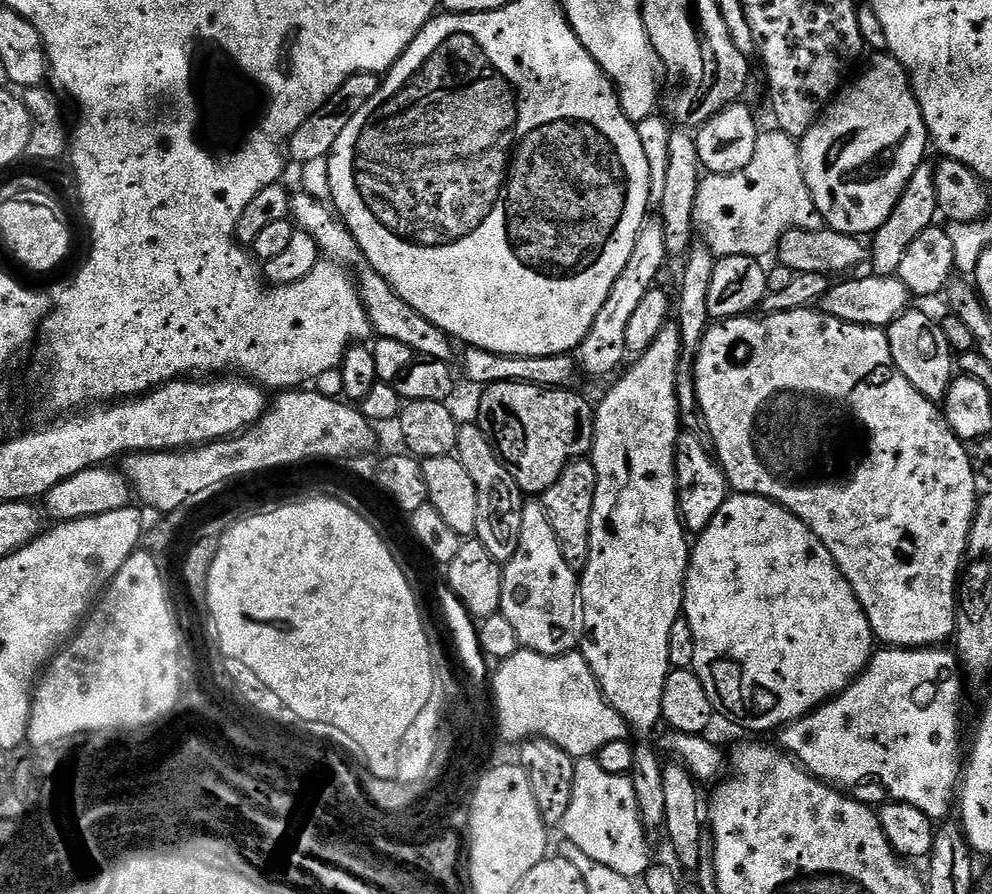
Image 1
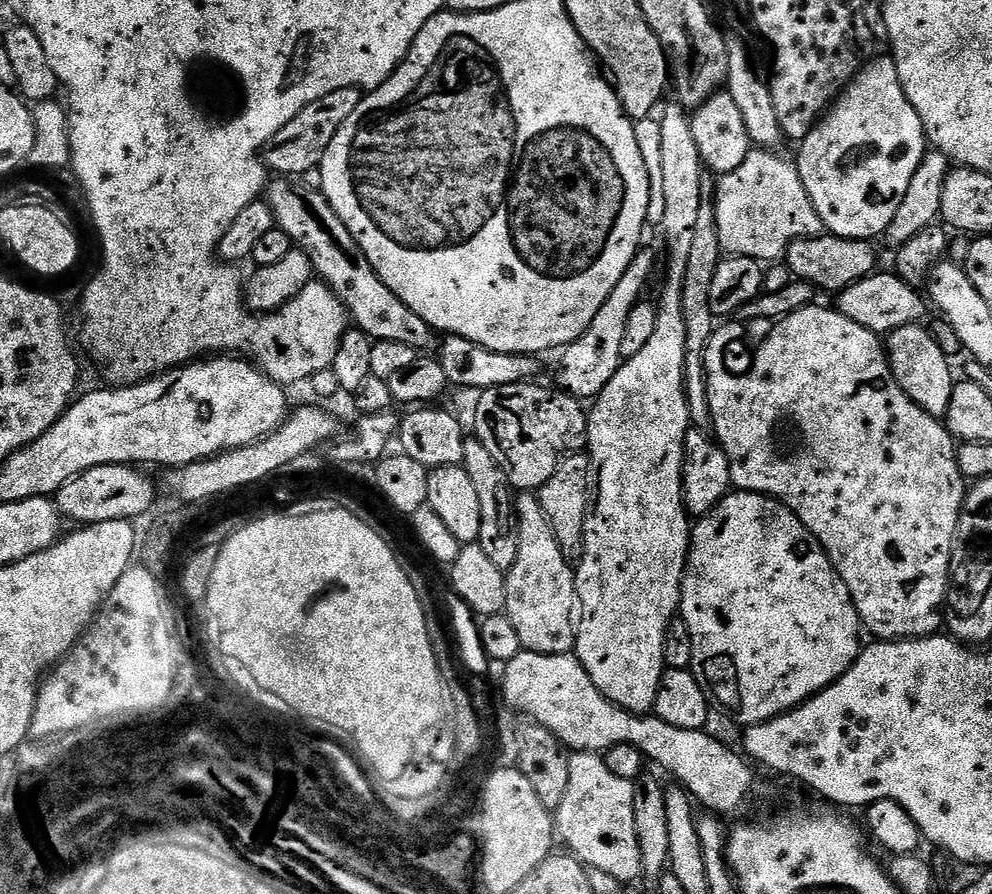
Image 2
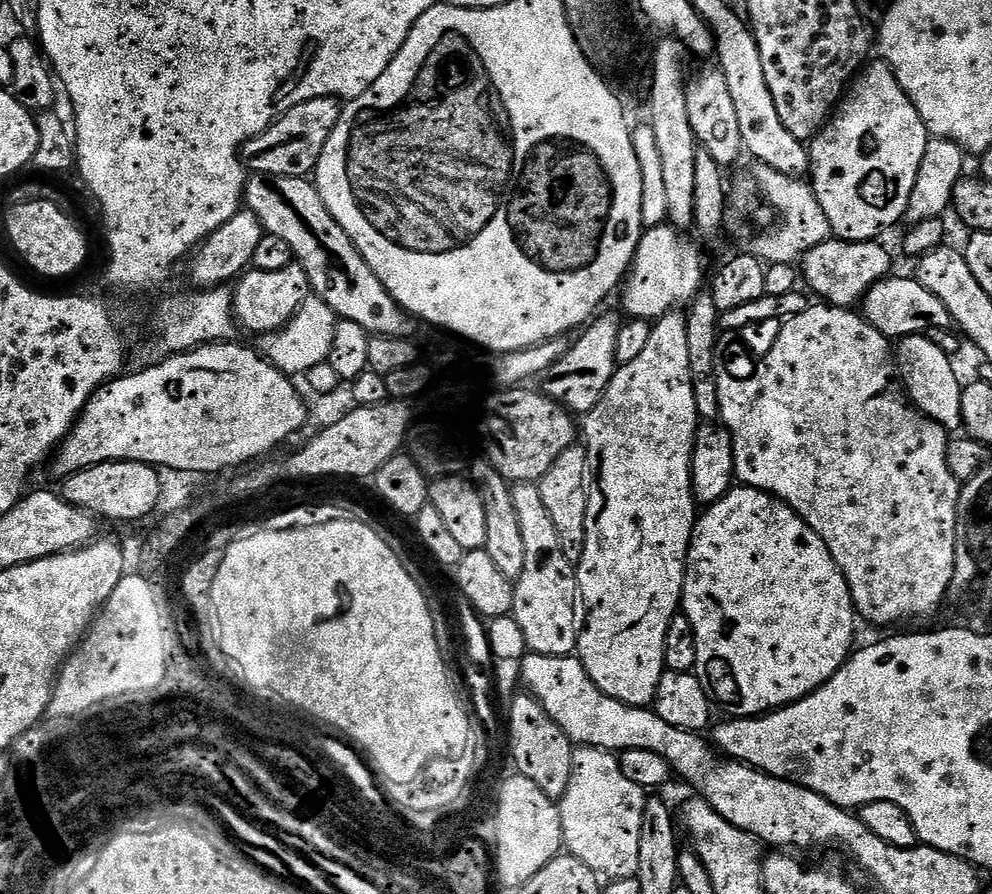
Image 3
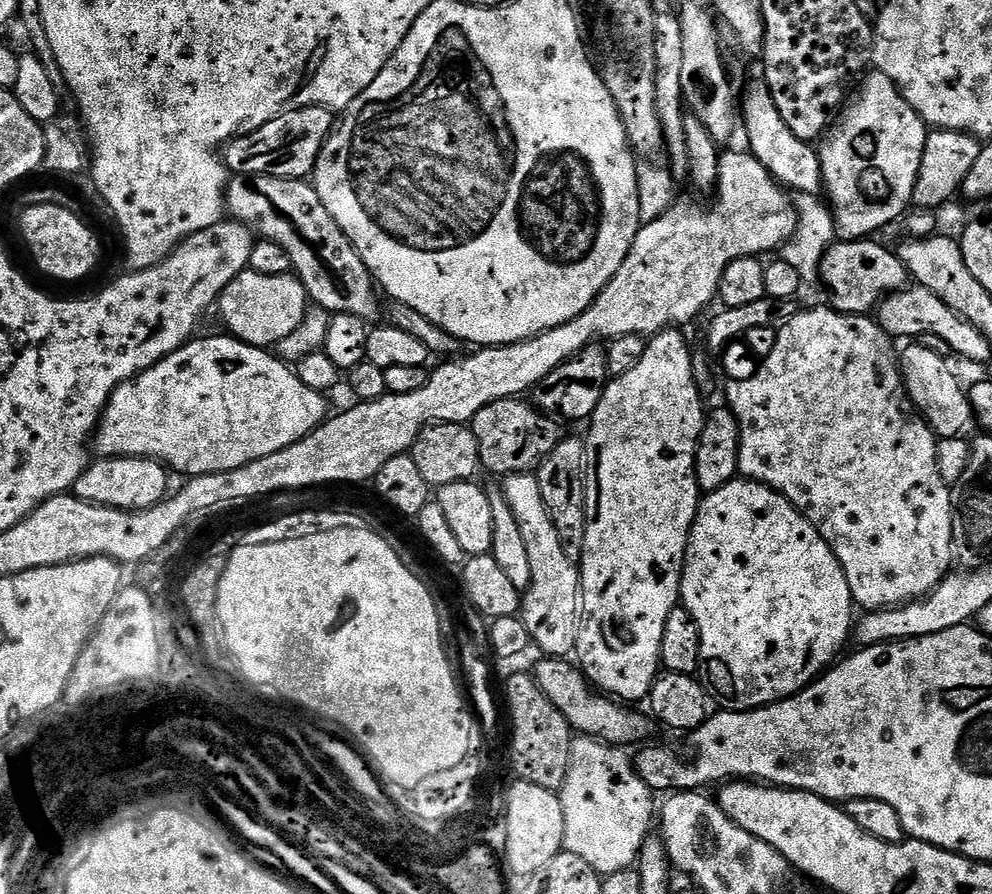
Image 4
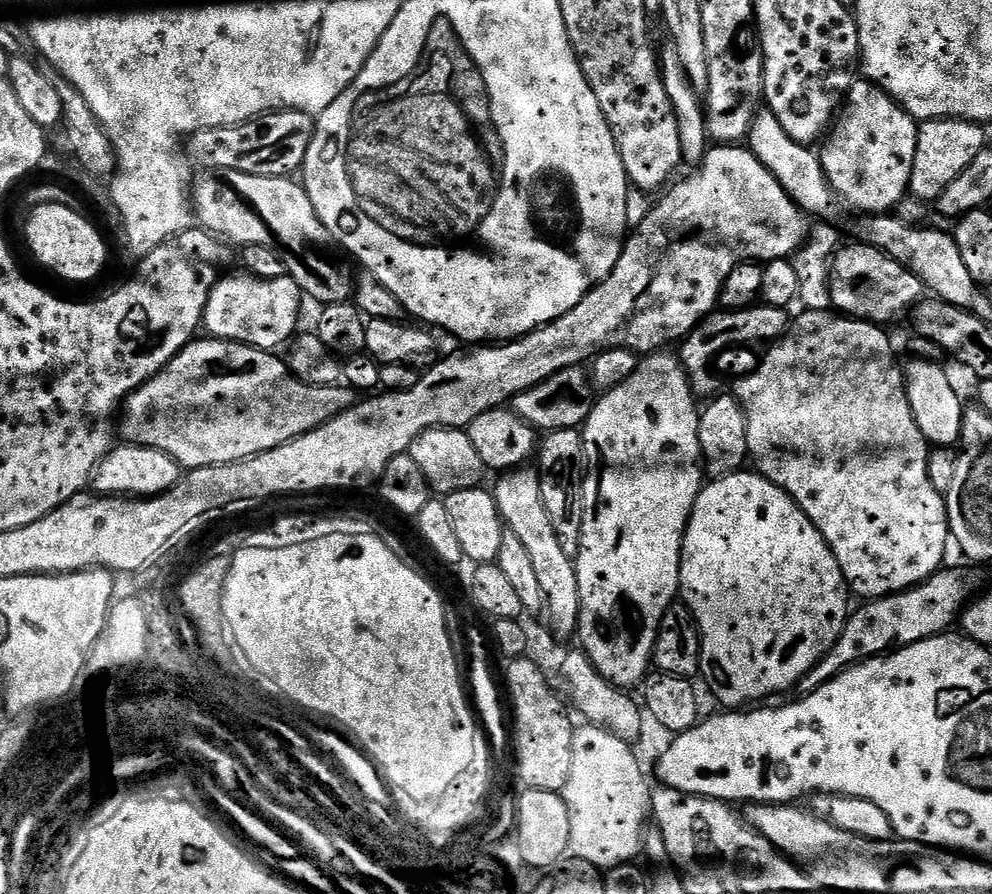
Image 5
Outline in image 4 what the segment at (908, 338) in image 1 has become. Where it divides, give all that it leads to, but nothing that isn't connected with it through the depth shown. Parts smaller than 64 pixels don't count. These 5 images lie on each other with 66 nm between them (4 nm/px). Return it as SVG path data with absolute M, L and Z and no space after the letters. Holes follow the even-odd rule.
M912 342L905 352L898 356L900 376L904 379L904 389L912 399L912 405L924 417L937 437L959 436L964 427L973 423L972 405L968 403L965 385L960 385L958 377L945 357L934 354L934 350L926 350L923 342Z

